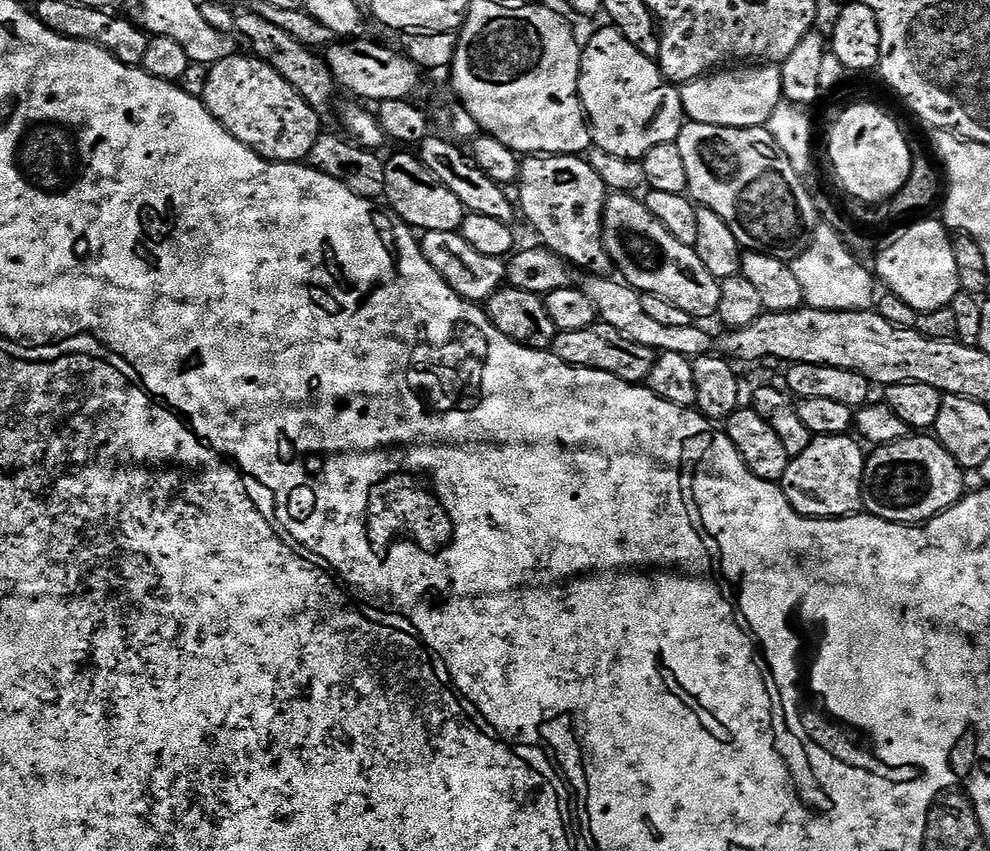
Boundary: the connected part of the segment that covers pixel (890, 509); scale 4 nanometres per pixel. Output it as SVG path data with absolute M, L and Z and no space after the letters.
M909 434L905 440L881 444L867 453L862 486L863 511L886 522L923 526L935 516L950 510L965 496L964 476L966 476L965 469L961 468L958 462L954 462L952 455L936 441L935 435Z

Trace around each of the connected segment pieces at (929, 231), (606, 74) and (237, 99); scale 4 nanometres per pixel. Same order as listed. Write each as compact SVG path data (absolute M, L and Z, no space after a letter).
M928 218L912 222L917 224L909 223L909 228L874 260L874 272L879 283L881 280L887 291L902 298L902 302L906 302L906 306L910 306L918 314L949 307L955 296L961 292L949 229L939 219L924 219Z
M611 26L598 29L583 45L578 90L593 145L614 158L641 161L654 146L675 144L686 122L680 88L661 74L653 57L630 46Z
M237 54L211 65L202 99L208 113L263 160L277 164L307 161L310 146L322 134L321 113L315 112L282 74L251 54Z

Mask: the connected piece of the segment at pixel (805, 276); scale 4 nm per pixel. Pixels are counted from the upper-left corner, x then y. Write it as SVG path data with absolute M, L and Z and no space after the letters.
M827 222L819 226L820 229L817 227L813 231L812 242L805 252L791 261L794 278L802 288L804 304L810 308L835 312L863 312L871 309L874 304L873 273L857 260L856 255L844 245L842 238Z

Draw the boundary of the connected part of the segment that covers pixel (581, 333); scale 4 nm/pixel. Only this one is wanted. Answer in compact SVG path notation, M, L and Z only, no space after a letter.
M597 322L586 326L586 330L566 330L557 332L552 343L551 353L562 362L575 368L589 368L606 374L614 374L627 384L643 385L650 370L656 365L657 353L650 346L641 346L639 342L630 342L614 326Z

